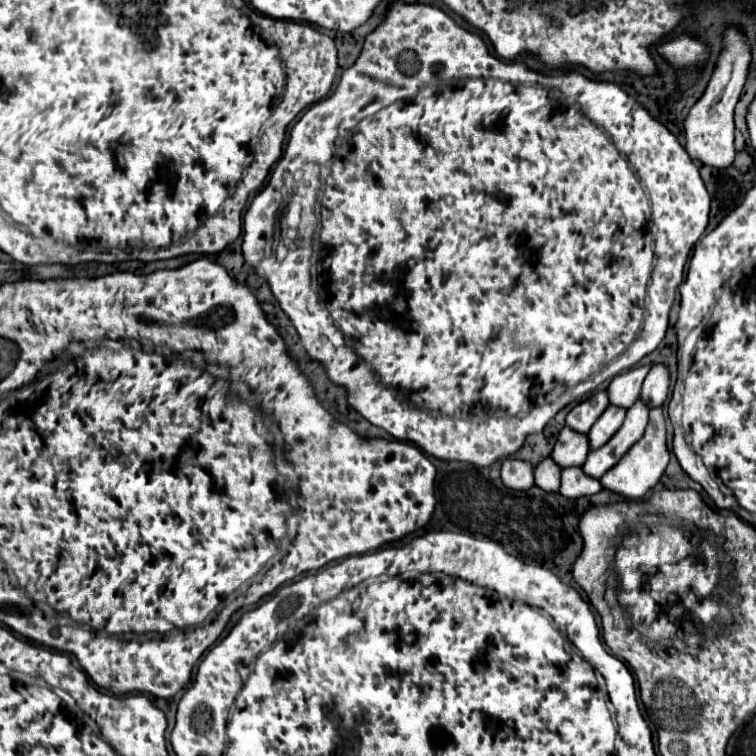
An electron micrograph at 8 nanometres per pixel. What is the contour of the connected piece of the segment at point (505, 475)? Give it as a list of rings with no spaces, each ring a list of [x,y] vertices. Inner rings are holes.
[[[505,459],[501,463],[501,479],[503,485],[511,491],[527,491],[535,487],[531,463],[519,459]]]

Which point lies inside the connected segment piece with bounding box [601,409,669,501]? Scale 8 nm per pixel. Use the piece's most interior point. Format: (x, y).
(639, 471)

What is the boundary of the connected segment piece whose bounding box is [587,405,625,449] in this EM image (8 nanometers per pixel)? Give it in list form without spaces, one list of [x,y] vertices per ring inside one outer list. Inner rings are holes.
[[[609,405],[587,435],[591,449],[599,449],[601,445],[605,445],[605,441],[609,441],[609,437],[613,437],[613,433],[617,433],[617,429],[623,425],[623,421],[625,421],[625,409]]]

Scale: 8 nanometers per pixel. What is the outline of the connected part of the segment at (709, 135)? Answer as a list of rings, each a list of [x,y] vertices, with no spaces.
[[[727,29],[723,35],[725,49],[721,51],[717,59],[717,67],[713,71],[713,77],[703,93],[703,97],[691,107],[689,117],[685,119],[685,149],[691,159],[701,161],[703,165],[715,167],[715,169],[727,169],[731,167],[735,159],[735,145],[733,145],[733,109],[739,101],[741,89],[745,85],[751,53],[749,43],[745,35],[739,29]]]

